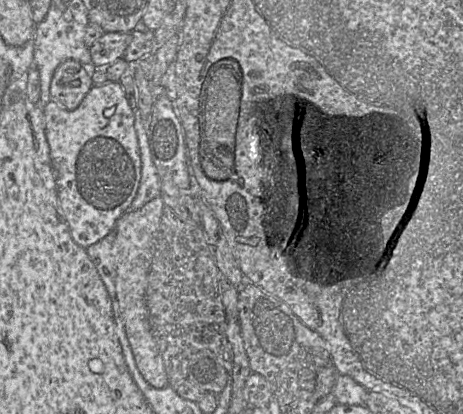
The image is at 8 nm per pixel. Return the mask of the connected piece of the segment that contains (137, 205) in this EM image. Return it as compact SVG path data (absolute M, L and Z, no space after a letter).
M148 127L137 129L141 156L141 179L138 192L127 211L136 211L160 196L161 180L155 167L148 144Z

